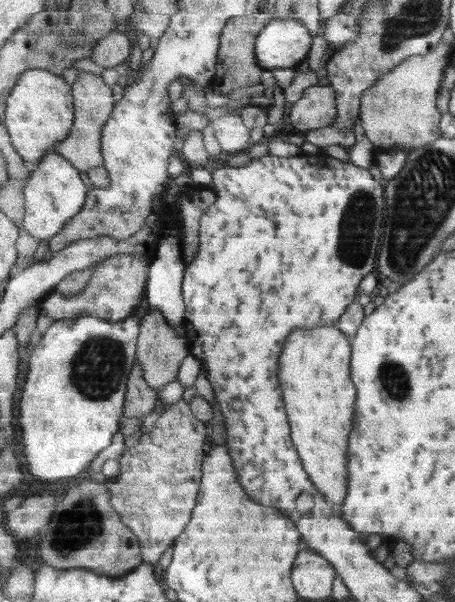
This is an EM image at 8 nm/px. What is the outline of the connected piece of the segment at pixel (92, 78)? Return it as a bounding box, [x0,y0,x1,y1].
[53,71,116,172]

